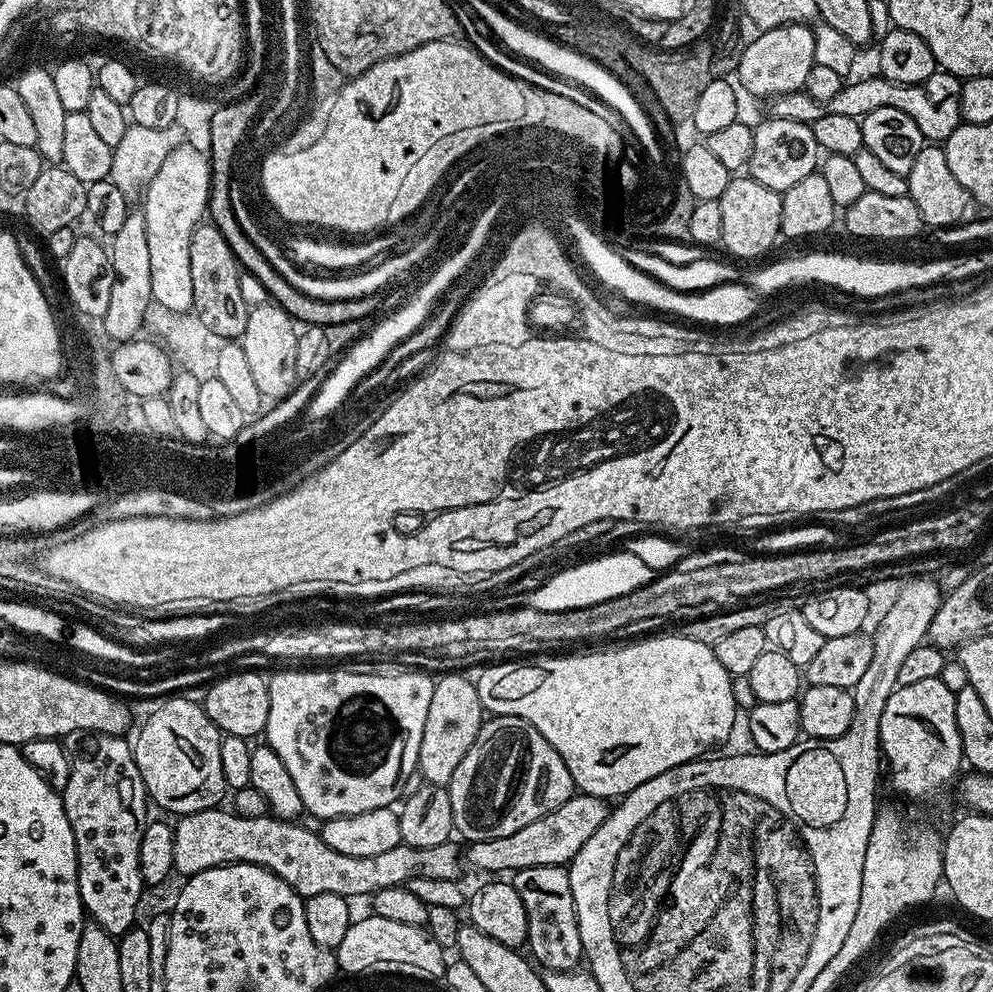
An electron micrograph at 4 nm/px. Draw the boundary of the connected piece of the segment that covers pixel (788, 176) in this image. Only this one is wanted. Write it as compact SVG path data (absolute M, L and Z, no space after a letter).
M773 116L766 118L753 127L751 158L748 160L747 171L762 186L782 194L817 171L822 160L822 150L814 138L811 125Z

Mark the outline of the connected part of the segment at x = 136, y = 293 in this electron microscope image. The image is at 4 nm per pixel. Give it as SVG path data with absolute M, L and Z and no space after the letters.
M129 211L118 234L111 237L109 256L114 266L115 278L110 290L110 301L106 314L101 317L100 324L105 334L113 343L124 343L135 339L145 325L145 312L152 299L150 248L146 239L146 224L143 211Z

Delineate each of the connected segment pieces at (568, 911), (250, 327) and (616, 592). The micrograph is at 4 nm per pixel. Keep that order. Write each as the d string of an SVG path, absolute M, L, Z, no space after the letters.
M559 864L534 866L515 873L510 883L514 886L514 890L518 890L518 898L522 898L522 906L526 906L528 919L526 948L531 959L541 969L550 972L571 972L579 969L584 960L584 947L582 934L578 934L578 918L567 867Z
M271 302L255 305L248 313L242 343L258 390L269 401L280 402L284 400L298 383L296 378L298 328L286 314L286 310L282 310L278 305Z
M619 550L556 573L526 595L522 602L525 607L536 610L561 612L580 609L582 606L597 605L598 602L609 601L610 598L621 597L631 590L640 589L653 578L654 571L646 566L643 560L628 551Z

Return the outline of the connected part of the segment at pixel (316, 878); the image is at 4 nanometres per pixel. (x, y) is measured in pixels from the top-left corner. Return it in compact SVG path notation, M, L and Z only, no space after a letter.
M217 806L214 808L207 808L201 812L195 812L189 816L181 816L175 821L172 833L174 834L174 869L177 873L181 872L181 877L187 878L198 874L202 870L210 870L211 868L217 868L223 864L257 864L262 866L266 870L270 870L274 874L278 874L278 878L282 878L282 882L286 882L293 890L297 892L299 896L310 897L314 894L338 894L339 896L347 896L349 898L355 898L355 896L364 896L364 898L371 897L372 893L378 890L384 890L390 886L398 886L399 884L407 885L409 880L418 878L446 878L447 880L456 880L459 877L460 868L462 869L462 852L458 847L455 848L455 843L449 842L442 846L406 846L401 842L398 846L394 846L394 850L386 850L382 854L374 854L370 858L350 858L350 854L338 854L338 850L330 850L330 846L326 846L326 842L320 837L319 831L313 830L312 832L308 828L303 828L303 823L293 822L291 820L278 820L275 816L269 814L262 818L246 818L245 816L236 815L235 811L227 810L223 812L223 807Z

